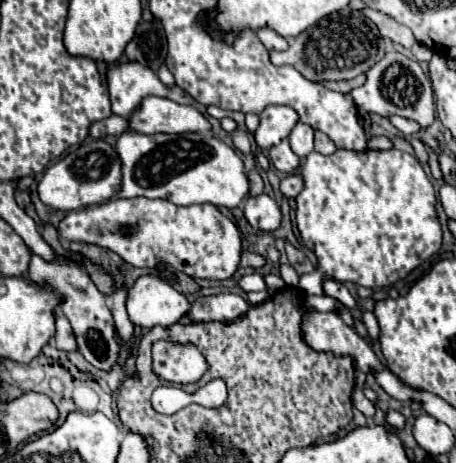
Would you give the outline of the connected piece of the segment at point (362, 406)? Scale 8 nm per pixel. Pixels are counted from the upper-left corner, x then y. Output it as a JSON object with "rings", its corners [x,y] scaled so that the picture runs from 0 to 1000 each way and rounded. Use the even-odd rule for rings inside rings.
{"rings":[[[776,840],[772,866],[776,866],[776,879],[781,879],[789,892],[798,892],[798,901],[803,901],[807,909],[816,909],[820,892],[825,892],[825,879],[820,879],[820,870],[816,870],[816,866],[807,866],[807,862],[798,857],[794,840]]]}

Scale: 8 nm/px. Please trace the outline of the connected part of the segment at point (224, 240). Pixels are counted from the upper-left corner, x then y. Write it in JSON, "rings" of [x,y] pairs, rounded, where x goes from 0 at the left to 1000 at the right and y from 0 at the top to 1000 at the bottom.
{"rings":[[[241,430],[228,443],[193,447],[184,456],[154,456],[127,486],[132,516],[167,525],[206,525],[259,546],[276,568],[294,577],[333,581],[346,564],[368,568],[390,590],[408,590],[425,603],[500,603],[522,581],[526,564],[526,499],[504,469],[482,460],[469,443],[417,443],[390,447],[368,430]]]}

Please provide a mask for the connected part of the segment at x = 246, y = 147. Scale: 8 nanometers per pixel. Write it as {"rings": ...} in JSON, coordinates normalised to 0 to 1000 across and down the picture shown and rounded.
{"rings":[[[513,283],[509,287],[509,305],[513,305],[513,317],[522,322],[522,326],[531,326],[535,335],[544,335],[548,330],[548,300],[544,300],[544,292],[535,287],[535,283]]]}

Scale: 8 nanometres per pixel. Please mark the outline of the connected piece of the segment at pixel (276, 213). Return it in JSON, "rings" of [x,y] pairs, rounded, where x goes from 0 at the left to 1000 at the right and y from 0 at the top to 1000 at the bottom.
{"rings":[[[575,417],[566,425],[548,425],[539,434],[535,464],[539,464],[544,482],[566,499],[601,499],[618,473],[610,438],[583,417]]]}

